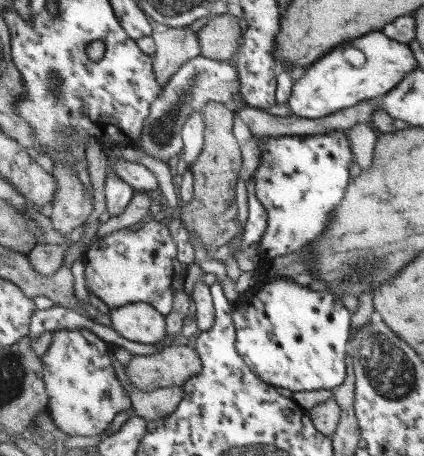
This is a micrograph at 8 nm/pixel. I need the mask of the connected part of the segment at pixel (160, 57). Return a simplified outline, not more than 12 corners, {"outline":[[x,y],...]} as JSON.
{"outline":[[156,25],[155,73],[163,87],[186,61],[202,55],[188,26]]}

